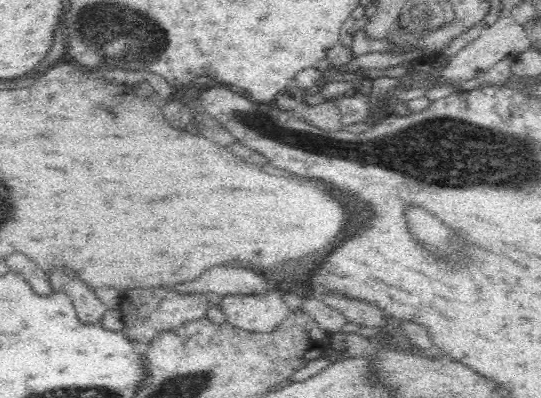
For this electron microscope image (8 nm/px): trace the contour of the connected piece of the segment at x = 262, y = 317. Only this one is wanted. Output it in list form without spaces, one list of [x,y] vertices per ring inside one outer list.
[[[276,285],[266,295],[228,295],[215,303],[226,321],[249,332],[271,332],[286,319],[290,309]]]

